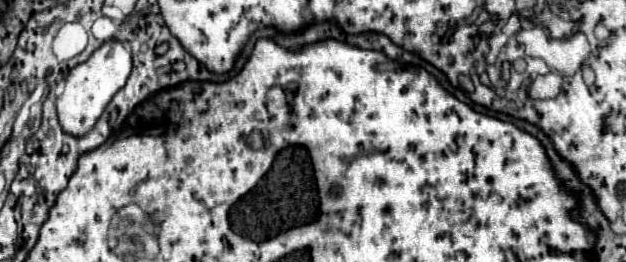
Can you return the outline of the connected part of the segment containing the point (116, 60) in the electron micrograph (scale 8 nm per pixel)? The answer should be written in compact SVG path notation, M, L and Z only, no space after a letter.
M116 39L102 43L86 63L76 65L64 79L64 93L56 99L62 129L76 137L86 135L94 127L94 123L98 121L110 99L116 95L116 91L126 85L130 71L132 71L132 53Z

